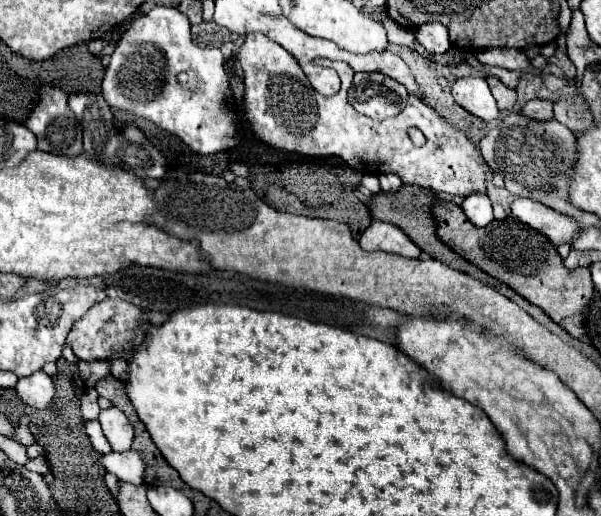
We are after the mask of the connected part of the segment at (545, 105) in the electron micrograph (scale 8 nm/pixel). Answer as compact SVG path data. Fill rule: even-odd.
M531 100L523 106L521 114L525 118L537 120L537 122L547 122L547 120L553 118L553 102L549 102L549 100Z

